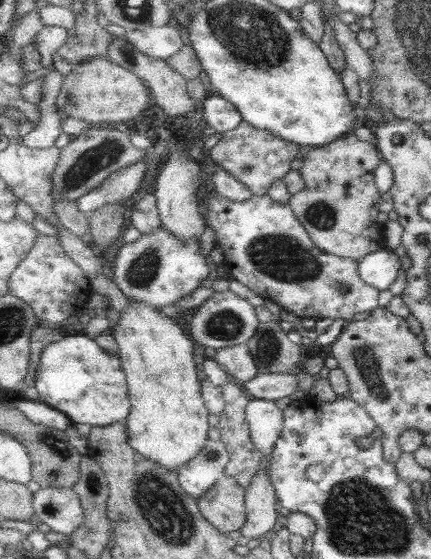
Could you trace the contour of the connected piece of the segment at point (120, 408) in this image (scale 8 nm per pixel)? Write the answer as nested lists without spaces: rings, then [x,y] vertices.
[[[71,334],[64,337],[60,342],[49,344],[41,356],[41,365],[37,369],[36,389],[43,402],[53,406],[77,424],[90,424],[92,427],[109,426],[113,423],[125,422],[130,415],[132,406],[130,392],[125,369],[119,356],[115,356],[103,350],[97,341],[85,334]]]

